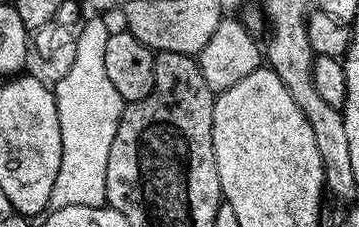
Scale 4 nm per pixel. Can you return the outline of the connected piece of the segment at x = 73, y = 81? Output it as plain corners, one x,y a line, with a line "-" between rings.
99,16
91,17
78,27
77,56
73,56
73,65
53,86
61,124
61,168
57,180
53,180
53,192
49,192
48,211
74,206
107,206
105,168
109,168
109,148
113,148
113,136
117,136
117,124
125,103
105,69
105,44
111,34

